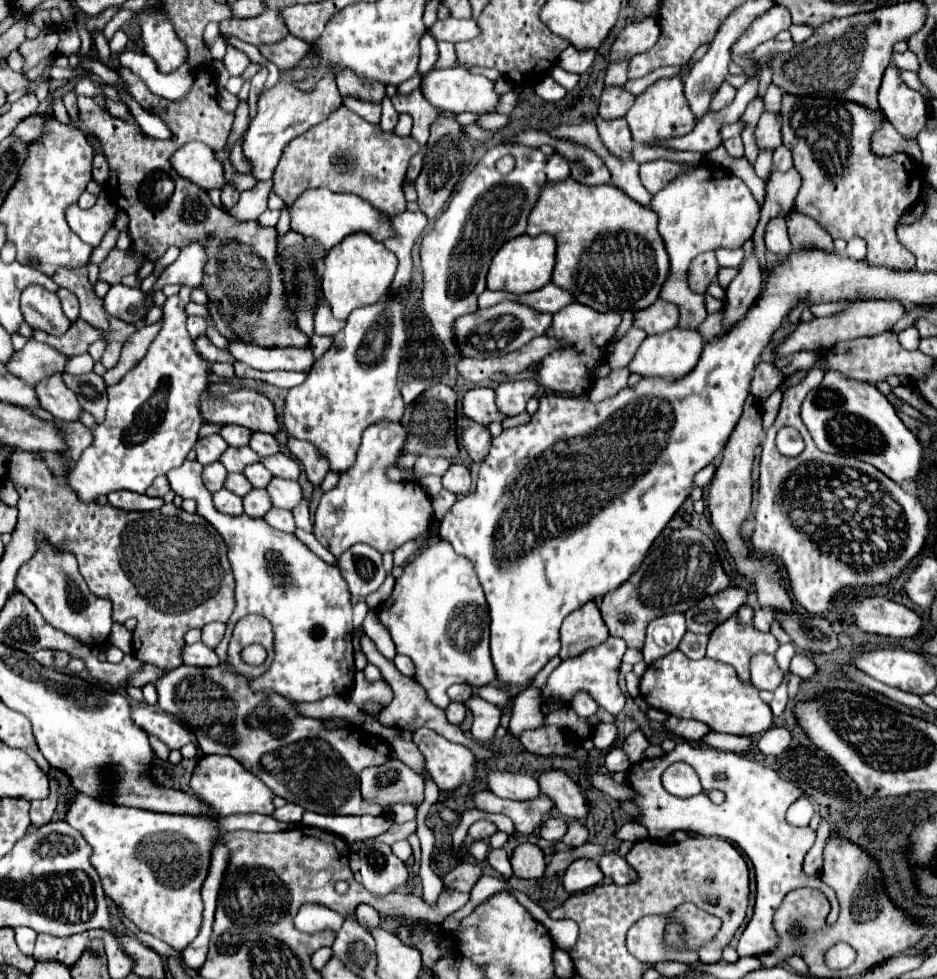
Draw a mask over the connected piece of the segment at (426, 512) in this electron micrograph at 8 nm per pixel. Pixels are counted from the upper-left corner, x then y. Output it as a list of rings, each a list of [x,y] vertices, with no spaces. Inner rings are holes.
[[[383,422],[373,424],[363,432],[357,462],[343,472],[339,484],[325,492],[315,510],[315,536],[337,556],[337,546],[351,546],[357,542],[371,544],[377,552],[395,552],[405,542],[423,536],[433,520],[433,508],[427,492],[419,482],[389,482],[385,478],[385,462],[401,458],[405,432],[401,424]]]

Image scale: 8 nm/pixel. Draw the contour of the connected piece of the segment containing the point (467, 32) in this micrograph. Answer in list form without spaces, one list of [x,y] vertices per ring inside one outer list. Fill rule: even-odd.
[[[445,18],[445,20],[437,20],[431,28],[429,34],[433,36],[433,40],[441,42],[461,42],[471,40],[479,34],[479,28],[473,20],[455,20],[455,18]]]

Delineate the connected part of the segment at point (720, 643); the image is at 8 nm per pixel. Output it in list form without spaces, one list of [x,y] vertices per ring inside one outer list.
[[[735,616],[731,620],[723,622],[715,632],[709,636],[707,656],[715,658],[719,662],[725,662],[735,668],[741,682],[749,682],[749,662],[755,654],[767,652],[775,654],[779,648],[779,642],[773,634],[755,632],[753,626],[741,626],[737,624]]]

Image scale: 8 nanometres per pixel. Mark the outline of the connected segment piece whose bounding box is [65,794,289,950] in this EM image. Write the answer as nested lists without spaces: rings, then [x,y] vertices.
[[[79,794],[65,814],[67,823],[79,830],[91,844],[91,864],[101,876],[105,894],[123,908],[125,916],[137,924],[143,932],[167,942],[175,950],[187,948],[201,928],[203,900],[201,886],[209,874],[211,852],[223,834],[231,830],[257,830],[257,832],[279,832],[289,828],[271,816],[243,814],[243,816],[191,816],[191,814],[163,814],[143,808],[123,808],[105,802],[97,802],[85,794]]]

